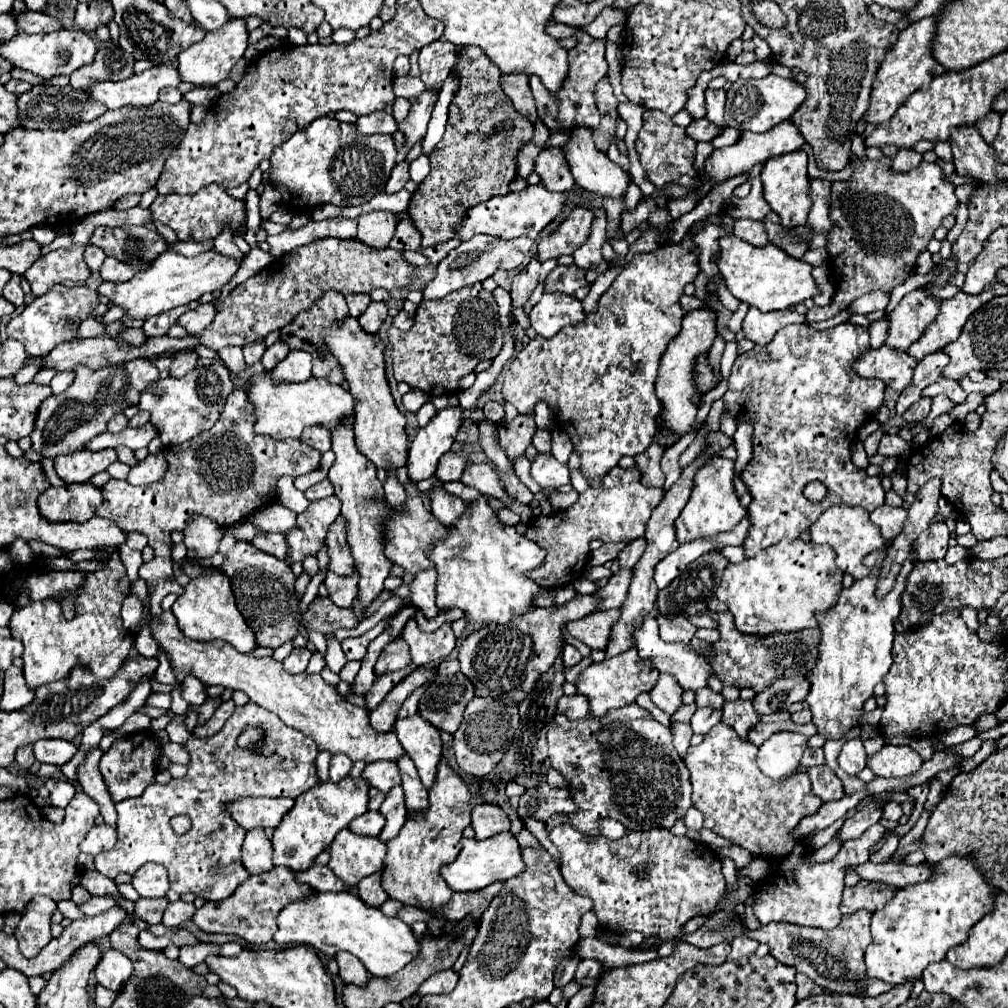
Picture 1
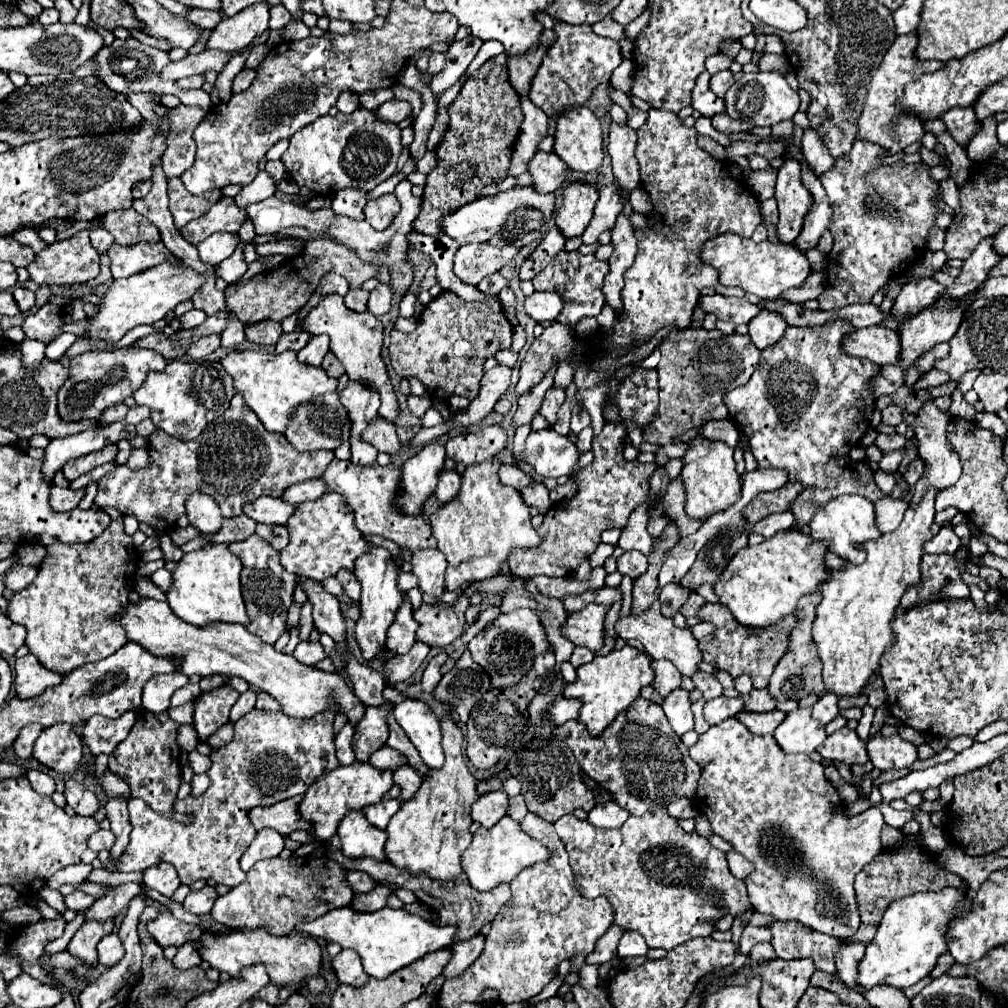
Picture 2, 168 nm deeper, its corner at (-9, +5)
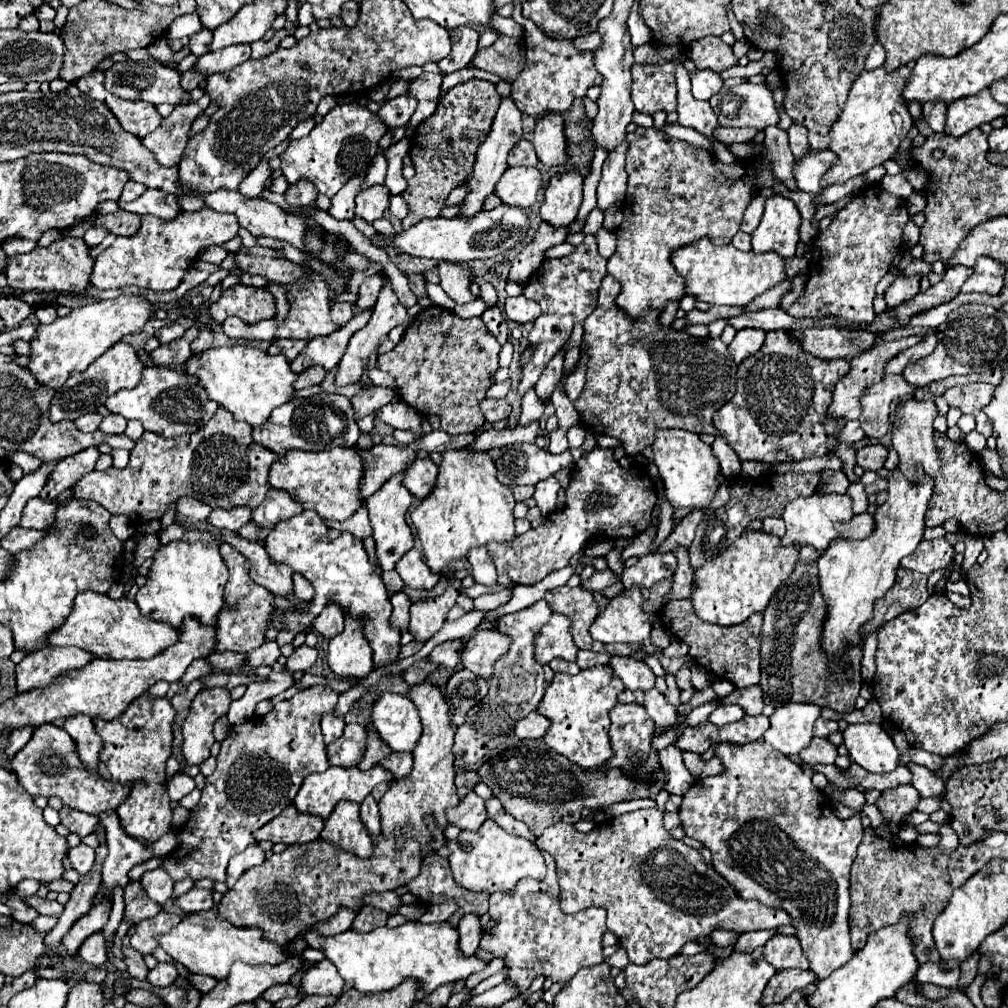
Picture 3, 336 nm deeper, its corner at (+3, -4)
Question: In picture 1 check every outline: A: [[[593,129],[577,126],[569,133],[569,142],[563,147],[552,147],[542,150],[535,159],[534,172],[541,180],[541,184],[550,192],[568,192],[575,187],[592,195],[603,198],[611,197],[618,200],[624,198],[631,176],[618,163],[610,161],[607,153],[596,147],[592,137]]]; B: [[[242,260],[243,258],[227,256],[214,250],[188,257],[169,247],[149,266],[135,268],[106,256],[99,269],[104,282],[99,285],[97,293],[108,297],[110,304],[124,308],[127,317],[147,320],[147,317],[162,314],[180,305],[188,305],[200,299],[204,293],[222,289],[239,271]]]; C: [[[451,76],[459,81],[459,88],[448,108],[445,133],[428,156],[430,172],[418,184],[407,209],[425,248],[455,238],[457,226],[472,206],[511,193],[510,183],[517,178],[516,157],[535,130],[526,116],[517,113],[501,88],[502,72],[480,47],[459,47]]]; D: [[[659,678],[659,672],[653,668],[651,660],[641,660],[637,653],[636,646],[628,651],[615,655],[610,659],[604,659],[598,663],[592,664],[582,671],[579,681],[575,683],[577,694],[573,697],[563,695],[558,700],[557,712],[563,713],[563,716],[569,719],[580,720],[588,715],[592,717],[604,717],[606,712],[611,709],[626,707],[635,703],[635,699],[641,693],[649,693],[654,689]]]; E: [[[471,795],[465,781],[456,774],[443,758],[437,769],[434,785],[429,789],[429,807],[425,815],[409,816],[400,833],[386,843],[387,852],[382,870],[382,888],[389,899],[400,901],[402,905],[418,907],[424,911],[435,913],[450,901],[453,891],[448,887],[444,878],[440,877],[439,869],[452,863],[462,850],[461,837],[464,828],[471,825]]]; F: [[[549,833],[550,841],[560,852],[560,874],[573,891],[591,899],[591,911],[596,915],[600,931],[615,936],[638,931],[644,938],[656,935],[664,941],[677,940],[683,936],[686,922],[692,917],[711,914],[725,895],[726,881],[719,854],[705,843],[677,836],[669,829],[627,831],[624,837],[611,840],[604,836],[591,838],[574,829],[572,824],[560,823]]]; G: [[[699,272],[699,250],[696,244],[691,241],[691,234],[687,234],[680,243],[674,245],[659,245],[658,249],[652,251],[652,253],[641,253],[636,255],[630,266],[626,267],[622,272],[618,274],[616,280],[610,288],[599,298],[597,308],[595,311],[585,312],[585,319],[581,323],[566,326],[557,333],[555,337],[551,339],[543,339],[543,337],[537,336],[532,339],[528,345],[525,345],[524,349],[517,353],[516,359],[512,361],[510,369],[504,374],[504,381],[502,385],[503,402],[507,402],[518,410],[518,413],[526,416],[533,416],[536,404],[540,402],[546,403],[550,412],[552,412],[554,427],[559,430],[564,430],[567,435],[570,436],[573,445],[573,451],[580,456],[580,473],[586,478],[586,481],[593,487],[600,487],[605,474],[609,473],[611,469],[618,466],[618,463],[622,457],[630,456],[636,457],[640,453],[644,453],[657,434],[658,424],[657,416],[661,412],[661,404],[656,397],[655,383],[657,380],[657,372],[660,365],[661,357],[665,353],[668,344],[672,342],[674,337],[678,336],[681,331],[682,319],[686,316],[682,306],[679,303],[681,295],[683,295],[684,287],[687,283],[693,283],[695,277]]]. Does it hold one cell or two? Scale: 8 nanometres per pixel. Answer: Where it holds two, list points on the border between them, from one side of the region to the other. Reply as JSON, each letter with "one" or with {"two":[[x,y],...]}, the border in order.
{"A":{"two":[[562,147],[564,160],[570,169],[576,186]]},"B":{"two":[[142,267],[125,281],[104,282]]},"C":"one","D":{"two":[[577,693],[579,692],[587,698],[589,713]]},"E":"one","F":"one","G":"one"}

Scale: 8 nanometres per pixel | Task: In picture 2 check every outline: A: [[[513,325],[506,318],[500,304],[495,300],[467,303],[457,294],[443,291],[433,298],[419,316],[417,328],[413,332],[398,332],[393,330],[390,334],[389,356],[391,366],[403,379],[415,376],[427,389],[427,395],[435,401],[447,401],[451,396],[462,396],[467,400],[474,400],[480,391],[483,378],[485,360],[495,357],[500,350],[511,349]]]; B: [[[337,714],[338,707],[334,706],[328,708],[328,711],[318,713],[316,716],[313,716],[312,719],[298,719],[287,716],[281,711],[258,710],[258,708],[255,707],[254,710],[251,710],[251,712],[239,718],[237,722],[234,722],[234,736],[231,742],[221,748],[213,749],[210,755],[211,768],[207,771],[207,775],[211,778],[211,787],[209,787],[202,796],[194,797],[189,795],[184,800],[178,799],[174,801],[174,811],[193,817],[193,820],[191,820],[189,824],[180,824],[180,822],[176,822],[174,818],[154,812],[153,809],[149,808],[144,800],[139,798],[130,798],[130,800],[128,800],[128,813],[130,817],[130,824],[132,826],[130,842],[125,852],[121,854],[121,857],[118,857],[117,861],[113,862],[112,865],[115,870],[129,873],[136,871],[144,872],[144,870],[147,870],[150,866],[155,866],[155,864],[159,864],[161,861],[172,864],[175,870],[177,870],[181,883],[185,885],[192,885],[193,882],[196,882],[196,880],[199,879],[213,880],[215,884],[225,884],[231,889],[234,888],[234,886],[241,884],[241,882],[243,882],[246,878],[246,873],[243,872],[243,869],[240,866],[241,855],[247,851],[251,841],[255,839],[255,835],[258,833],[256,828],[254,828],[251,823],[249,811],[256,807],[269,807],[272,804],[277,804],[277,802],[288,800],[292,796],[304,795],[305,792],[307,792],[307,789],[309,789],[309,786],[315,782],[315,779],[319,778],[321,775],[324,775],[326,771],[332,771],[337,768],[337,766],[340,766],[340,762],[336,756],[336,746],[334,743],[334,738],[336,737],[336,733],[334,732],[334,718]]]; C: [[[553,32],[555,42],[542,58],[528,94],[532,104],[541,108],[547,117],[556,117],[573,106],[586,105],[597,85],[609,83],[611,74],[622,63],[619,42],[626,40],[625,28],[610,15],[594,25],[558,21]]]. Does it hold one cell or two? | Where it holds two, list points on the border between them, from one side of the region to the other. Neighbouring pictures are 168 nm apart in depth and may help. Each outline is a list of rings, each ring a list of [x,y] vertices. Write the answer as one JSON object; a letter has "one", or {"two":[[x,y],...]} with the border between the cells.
{"A":"one","B":"one","C":{"two":[[592,25],[591,28],[599,35],[615,39],[618,42]]}}

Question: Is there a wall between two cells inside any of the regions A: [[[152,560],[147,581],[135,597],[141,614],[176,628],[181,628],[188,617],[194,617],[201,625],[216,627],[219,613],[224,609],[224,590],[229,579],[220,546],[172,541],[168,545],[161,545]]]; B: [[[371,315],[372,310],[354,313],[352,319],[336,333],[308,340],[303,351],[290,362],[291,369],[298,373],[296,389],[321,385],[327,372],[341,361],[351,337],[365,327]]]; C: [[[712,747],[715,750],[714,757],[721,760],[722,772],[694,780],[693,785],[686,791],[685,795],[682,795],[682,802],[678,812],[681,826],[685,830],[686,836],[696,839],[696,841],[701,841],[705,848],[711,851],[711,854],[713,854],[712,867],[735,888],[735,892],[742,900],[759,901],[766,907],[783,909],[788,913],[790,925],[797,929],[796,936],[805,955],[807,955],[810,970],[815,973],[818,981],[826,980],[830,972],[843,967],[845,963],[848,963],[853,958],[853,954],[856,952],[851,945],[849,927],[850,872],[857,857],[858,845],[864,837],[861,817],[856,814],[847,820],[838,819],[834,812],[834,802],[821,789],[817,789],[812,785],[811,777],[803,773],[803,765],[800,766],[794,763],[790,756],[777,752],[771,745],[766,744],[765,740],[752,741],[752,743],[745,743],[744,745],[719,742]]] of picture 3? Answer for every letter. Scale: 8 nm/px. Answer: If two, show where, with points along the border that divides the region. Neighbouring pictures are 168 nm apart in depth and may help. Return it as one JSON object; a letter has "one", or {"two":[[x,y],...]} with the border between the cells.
{"A":"one","B":{"two":[[327,371],[320,365],[314,365],[309,366],[298,374]]},"C":"one"}

